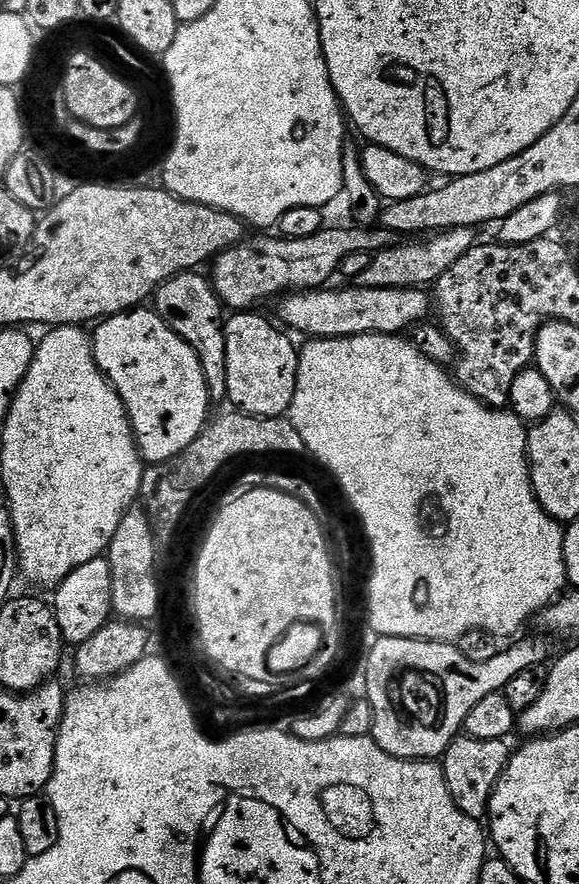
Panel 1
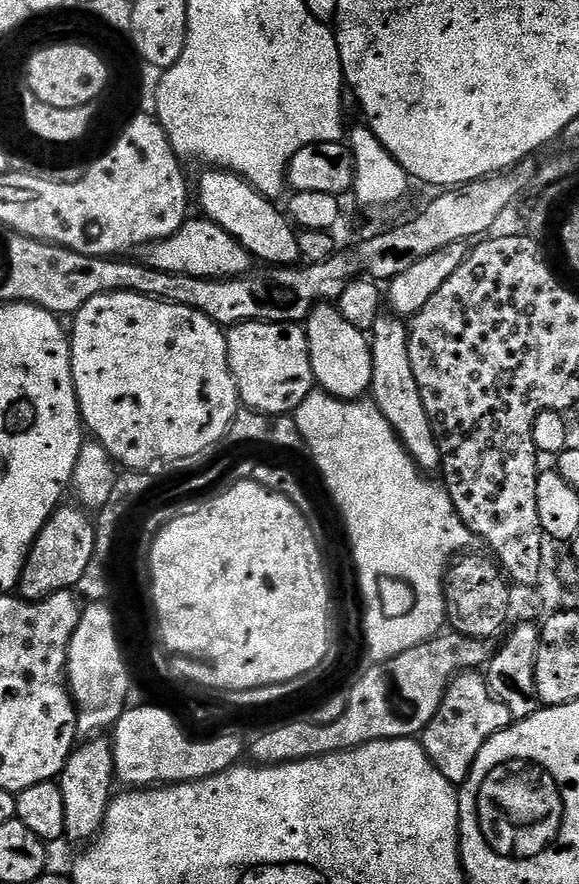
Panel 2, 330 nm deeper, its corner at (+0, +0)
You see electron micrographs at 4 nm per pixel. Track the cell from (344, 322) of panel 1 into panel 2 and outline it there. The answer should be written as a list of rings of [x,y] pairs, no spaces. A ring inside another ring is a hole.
[[[189,218],[170,238],[147,245],[143,253],[145,256],[142,256],[143,263],[154,270],[207,280],[233,280],[236,276],[246,276],[253,271],[254,257],[233,236],[226,234],[226,230],[222,230],[222,226],[214,221],[199,219]]]

